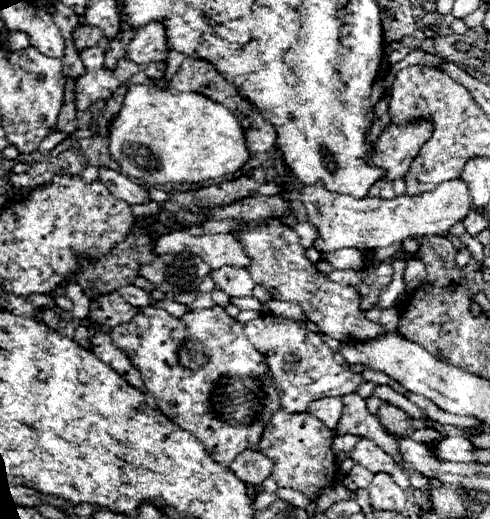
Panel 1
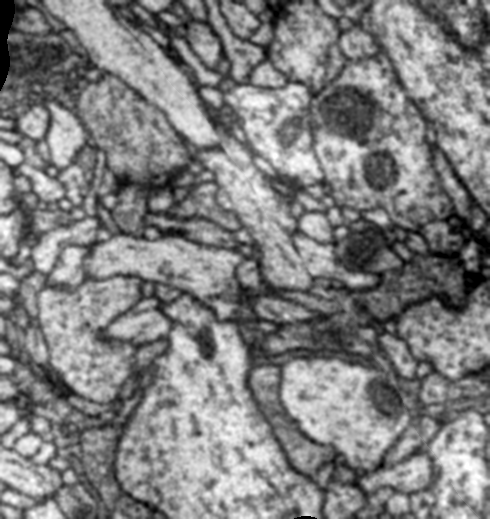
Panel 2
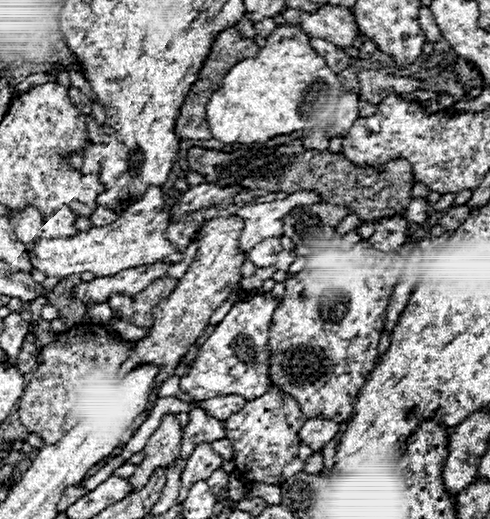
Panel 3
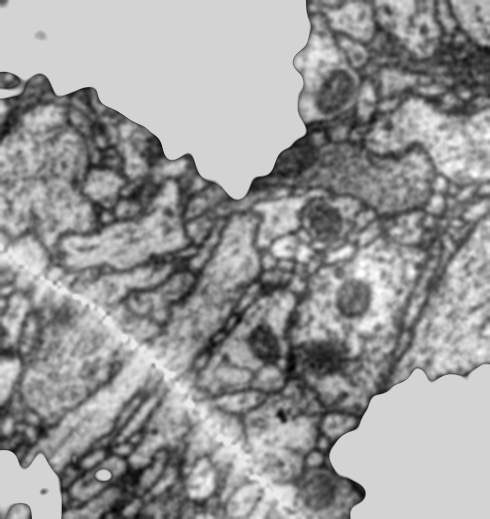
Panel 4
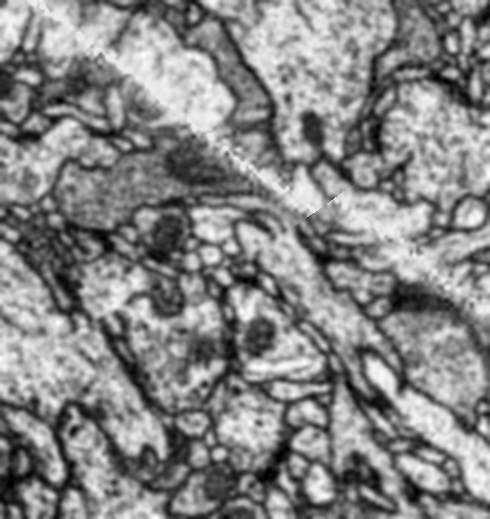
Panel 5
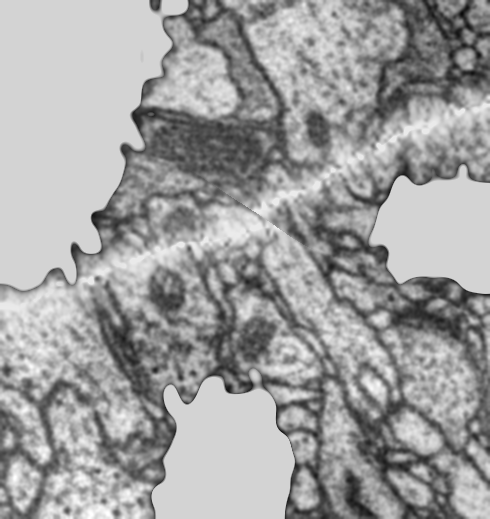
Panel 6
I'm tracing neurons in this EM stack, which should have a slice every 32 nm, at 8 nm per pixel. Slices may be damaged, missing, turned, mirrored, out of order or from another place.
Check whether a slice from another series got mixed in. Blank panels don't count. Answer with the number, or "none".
none

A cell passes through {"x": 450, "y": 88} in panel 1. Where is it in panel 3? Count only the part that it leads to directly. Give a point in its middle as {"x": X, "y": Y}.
{"x": 29, "y": 167}

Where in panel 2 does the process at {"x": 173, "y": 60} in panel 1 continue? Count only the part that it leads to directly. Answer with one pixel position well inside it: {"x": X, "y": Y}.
{"x": 323, "y": 477}

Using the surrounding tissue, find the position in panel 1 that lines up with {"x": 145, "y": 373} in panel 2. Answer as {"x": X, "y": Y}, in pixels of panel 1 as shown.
{"x": 375, "y": 107}

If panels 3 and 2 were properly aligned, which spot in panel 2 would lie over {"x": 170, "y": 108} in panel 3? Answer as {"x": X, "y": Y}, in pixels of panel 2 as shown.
{"x": 244, "y": 399}

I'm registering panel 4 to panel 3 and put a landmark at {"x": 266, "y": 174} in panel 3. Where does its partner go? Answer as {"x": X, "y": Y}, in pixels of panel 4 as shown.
{"x": 286, "y": 168}

